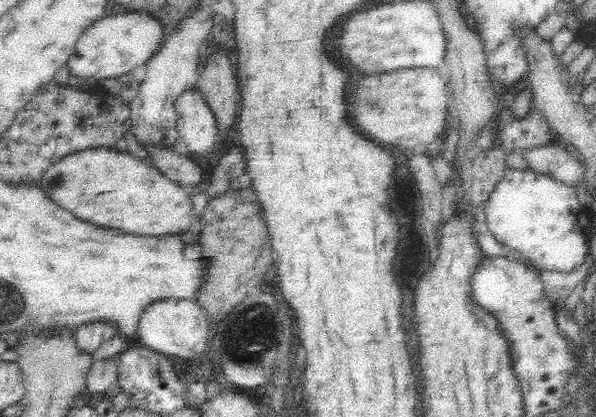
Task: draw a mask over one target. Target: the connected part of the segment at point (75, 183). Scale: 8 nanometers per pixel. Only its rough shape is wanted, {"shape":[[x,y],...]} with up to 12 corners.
{"shape":[[85,148],[39,185],[84,222],[183,233],[180,185],[128,152]]}

